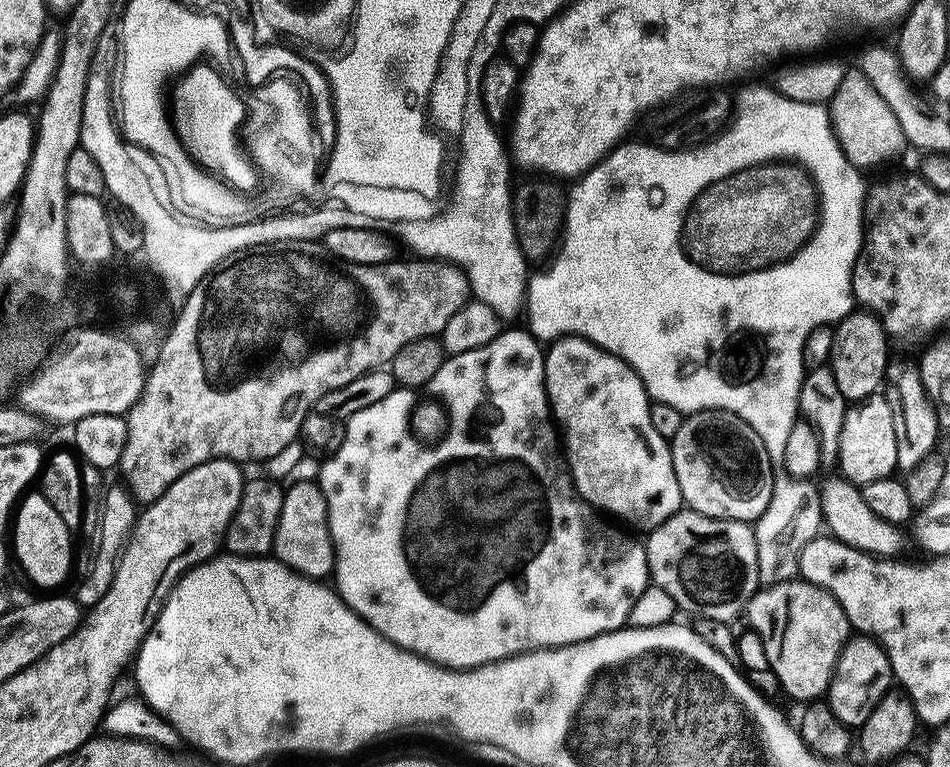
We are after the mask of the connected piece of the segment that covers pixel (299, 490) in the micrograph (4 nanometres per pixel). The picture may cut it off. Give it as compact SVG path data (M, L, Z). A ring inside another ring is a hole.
M306 480L286 488L282 518L278 518L274 556L301 576L328 578L333 575L336 550L332 547L332 535L328 529L328 503L319 483Z

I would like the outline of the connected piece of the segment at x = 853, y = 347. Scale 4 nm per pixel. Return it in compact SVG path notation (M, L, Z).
M853 310L834 328L834 346L830 367L834 374L834 382L838 390L842 390L845 401L859 402L877 395L880 383L885 383L889 371L888 346L889 339L880 321L864 310Z

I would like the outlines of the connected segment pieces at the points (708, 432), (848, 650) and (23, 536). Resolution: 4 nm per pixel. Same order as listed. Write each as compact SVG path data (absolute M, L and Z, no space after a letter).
M707 408L685 415L682 426L678 426L678 434L674 434L670 442L670 447L680 494L683 503L691 511L719 520L755 522L770 506L773 491L777 487L776 480L772 477L774 462L766 446L762 446L762 438L758 438L756 431L745 420L738 418L738 414L730 414L721 408Z
M856 634L840 651L832 681L828 683L826 703L838 722L842 722L849 730L859 730L866 718L870 718L874 706L878 706L881 698L888 695L893 684L892 667L883 648L869 637Z
M39 494L33 496L25 495L19 501L18 507L14 512L14 523L10 528L11 547L14 549L14 560L24 567L24 572L36 584L48 588L44 590L56 590L60 583L68 576L68 571L72 568L72 536L73 533L66 526L66 522L62 522L62 518L58 518L58 514L54 511L54 506L50 506L50 502L46 502L46 498Z

